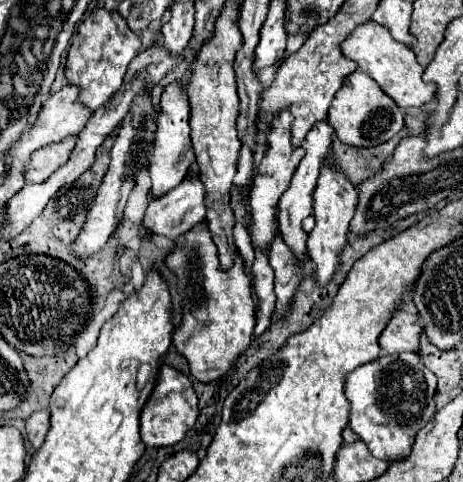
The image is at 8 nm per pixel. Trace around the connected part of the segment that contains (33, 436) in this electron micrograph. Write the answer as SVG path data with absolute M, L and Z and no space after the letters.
M39 410L27 418L27 440L35 450L41 448L45 434L49 430L49 410Z

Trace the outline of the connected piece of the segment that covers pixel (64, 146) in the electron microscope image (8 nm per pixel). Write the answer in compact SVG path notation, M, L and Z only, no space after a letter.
M69 136L63 142L47 144L47 146L35 150L27 164L27 170L23 174L25 180L33 182L33 184L47 180L57 168L61 168L69 160L73 146L75 146L75 136Z

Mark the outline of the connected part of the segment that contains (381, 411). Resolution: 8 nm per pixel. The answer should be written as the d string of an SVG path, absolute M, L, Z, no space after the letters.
M411 352L387 354L357 366L345 376L345 394L351 402L349 426L375 458L387 462L403 460L413 448L415 434L435 416L435 388L435 376Z

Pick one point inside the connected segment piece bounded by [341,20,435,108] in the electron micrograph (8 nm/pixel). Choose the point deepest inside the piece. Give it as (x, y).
(393, 66)

